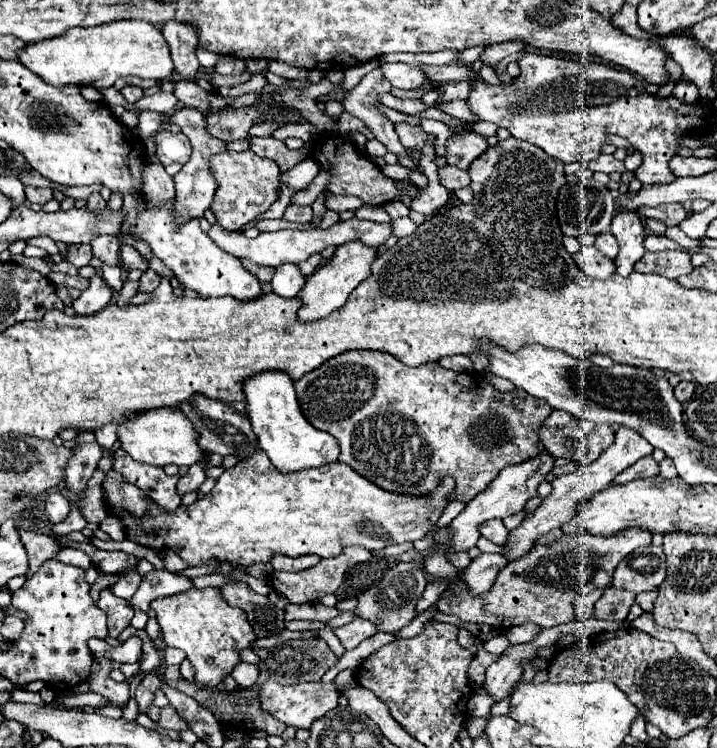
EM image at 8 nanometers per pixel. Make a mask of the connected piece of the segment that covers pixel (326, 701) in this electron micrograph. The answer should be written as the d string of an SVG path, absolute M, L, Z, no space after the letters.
M264 682L260 688L260 702L262 708L268 710L272 716L282 720L288 726L294 728L310 728L314 720L322 718L328 710L338 706L338 690L334 684L320 684L320 682L306 682L306 684L294 684L294 686L282 686L278 682Z

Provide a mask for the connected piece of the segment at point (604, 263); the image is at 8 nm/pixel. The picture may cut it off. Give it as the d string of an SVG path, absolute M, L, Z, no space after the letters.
M582 246L576 254L574 254L574 264L590 278L600 278L606 280L608 276L614 274L616 266L612 260L608 260L606 256L602 256L594 246Z

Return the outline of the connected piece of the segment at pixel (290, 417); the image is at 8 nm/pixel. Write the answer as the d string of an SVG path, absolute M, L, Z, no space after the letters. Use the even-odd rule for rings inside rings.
M262 372L258 376L252 376L244 384L246 392L246 404L248 404L248 416L254 426L254 432L258 436L260 448L268 454L272 464L280 472L298 472L314 466L332 464L338 460L338 442L328 432L316 430L308 424L308 420L302 416L294 382L284 372Z

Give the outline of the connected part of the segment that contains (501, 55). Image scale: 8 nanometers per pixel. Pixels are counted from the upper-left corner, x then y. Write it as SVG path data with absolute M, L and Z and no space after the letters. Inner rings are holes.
M502 42L502 44L496 44L496 46L488 46L482 52L480 60L482 60L482 64L486 64L486 66L490 66L494 70L500 60L504 60L508 54L520 52L520 50L524 50L522 42Z

